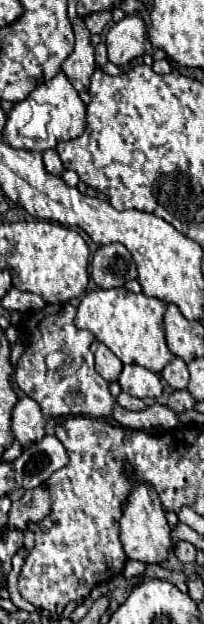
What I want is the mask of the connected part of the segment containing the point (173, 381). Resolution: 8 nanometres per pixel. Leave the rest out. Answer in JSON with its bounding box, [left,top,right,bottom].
[162,357,188,391]

